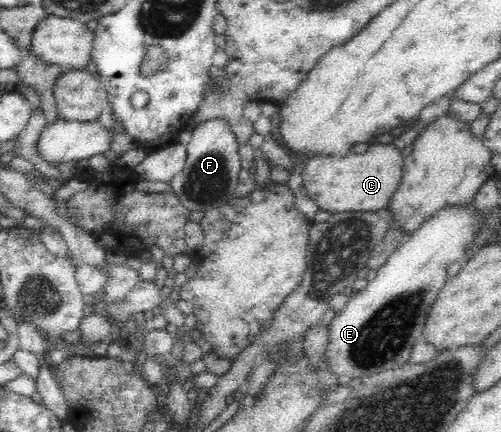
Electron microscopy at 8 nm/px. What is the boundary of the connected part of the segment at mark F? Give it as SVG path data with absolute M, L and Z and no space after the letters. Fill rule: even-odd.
M222 118L208 119L198 123L188 142L184 168L169 182L173 193L190 211L201 215L212 207L225 206L234 197L241 170L239 143L230 127Z

